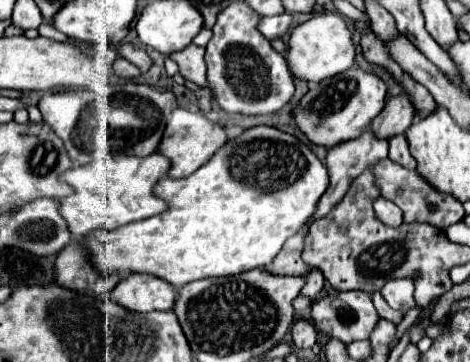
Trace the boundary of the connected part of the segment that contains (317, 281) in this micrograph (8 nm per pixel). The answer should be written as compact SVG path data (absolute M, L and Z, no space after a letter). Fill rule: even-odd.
M313 269L313 273L309 273L309 275L305 275L305 277L307 277L307 283L305 283L305 287L301 289L301 295L309 297L309 299L315 299L315 297L321 293L321 289L323 289L325 277L323 277L323 273L317 271L317 269Z

